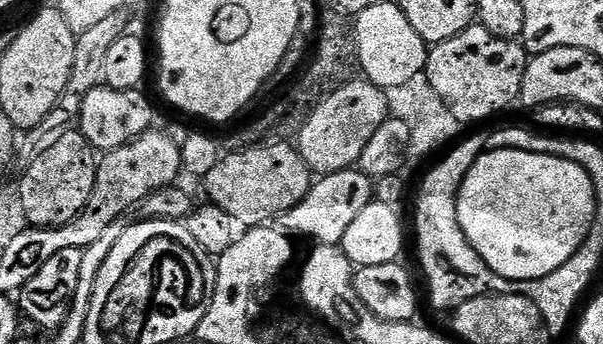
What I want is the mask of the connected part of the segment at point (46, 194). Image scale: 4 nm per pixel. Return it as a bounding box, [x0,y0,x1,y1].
[19,129,98,227]

